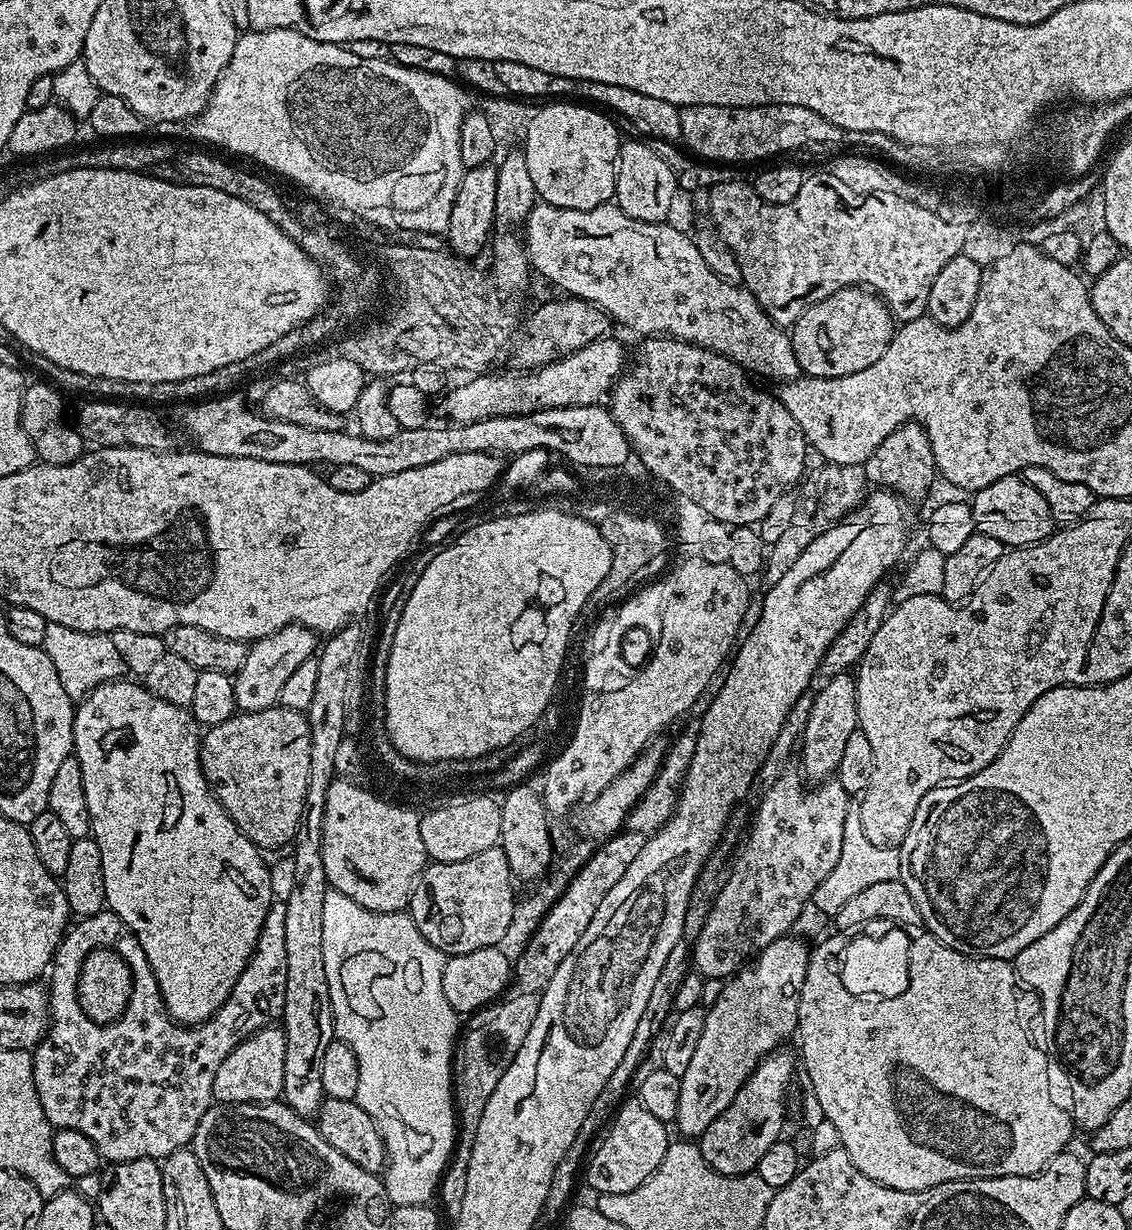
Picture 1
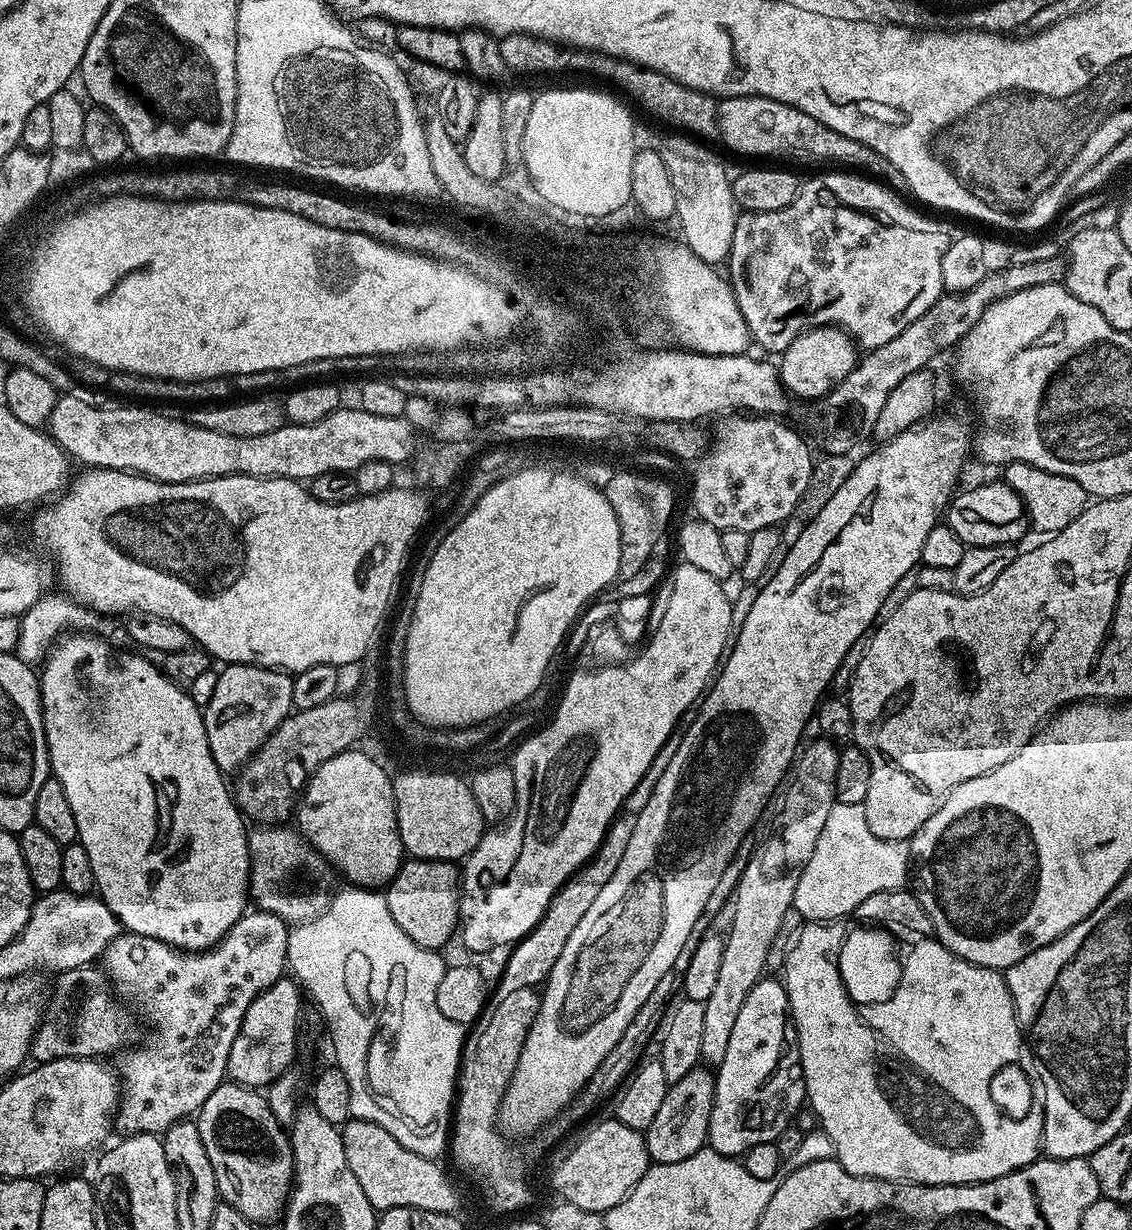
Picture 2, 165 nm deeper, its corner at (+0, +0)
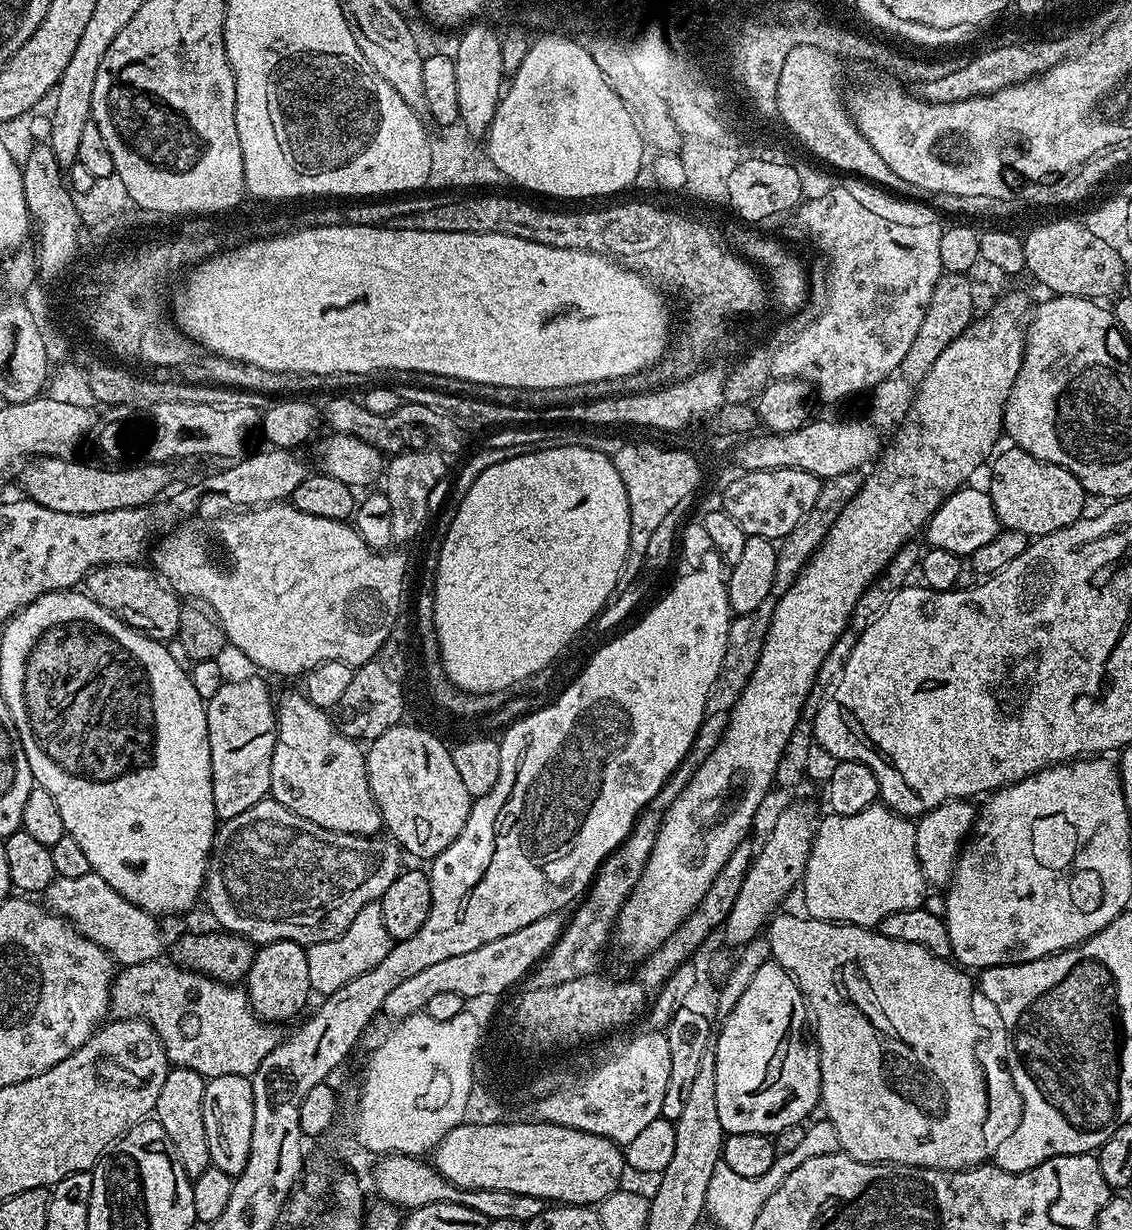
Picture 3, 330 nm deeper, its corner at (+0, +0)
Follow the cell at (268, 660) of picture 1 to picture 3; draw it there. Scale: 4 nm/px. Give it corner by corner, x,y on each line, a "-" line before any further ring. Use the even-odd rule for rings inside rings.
259,675
242,682
223,683
212,698
206,701
208,710
208,741
210,742
210,766
212,767
212,789
217,821
223,822
250,810
265,799
272,790
272,755
276,745
276,706
274,695
268,684

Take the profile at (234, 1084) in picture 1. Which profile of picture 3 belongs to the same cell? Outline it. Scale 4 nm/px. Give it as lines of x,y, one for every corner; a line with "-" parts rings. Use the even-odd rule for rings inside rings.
279,940
259,945
252,957
252,965
246,977
248,1002
261,1020
281,1022
292,1020
304,1008
308,996
313,995
310,986
310,970
306,966
307,947
293,940

